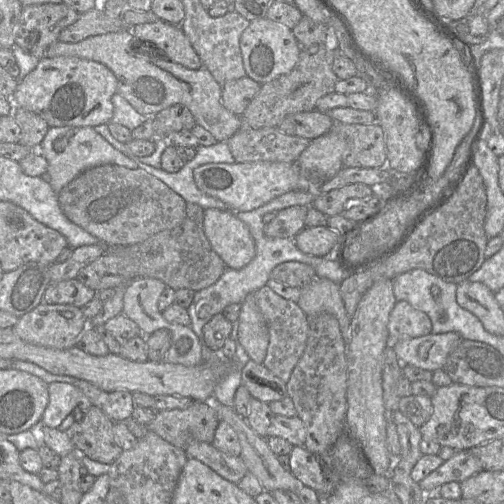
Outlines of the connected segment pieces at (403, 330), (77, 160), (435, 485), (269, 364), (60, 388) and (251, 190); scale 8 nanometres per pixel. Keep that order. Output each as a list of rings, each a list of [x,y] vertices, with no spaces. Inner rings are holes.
[[[397,301],[389,317],[388,332],[390,341],[421,337],[432,333],[432,323],[424,312],[406,301]]]
[[[90,126],[49,127],[38,148],[38,152],[46,158],[48,163],[47,172],[41,177],[49,182],[56,194],[78,174],[91,167],[104,164],[116,164],[129,169],[138,168],[138,164],[134,160],[115,149]]]
[[[459,450],[420,483],[427,494],[434,494],[444,484],[463,482],[483,470],[480,460],[468,450]]]
[[[268,286],[253,291],[254,300],[258,305],[269,332],[269,345],[263,365],[275,376],[287,383],[303,355],[308,338],[309,318],[296,302],[287,300]]]
[[[52,382],[48,384],[49,402],[40,425],[67,431],[92,403],[74,384]]]
[[[209,163],[194,170],[195,183],[202,192],[220,199],[239,212],[252,211],[282,194],[299,190],[299,179],[296,163]]]

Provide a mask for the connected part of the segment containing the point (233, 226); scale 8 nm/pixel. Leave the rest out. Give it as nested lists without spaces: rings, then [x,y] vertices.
[[[204,209],[204,232],[227,268],[242,269],[256,255],[255,241],[248,226],[230,212]]]

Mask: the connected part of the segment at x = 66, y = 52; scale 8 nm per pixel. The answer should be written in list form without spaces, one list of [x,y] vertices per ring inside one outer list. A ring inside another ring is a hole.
[[[128,28],[91,36],[77,43],[58,41],[46,49],[44,57],[73,56],[104,64],[117,78],[117,93],[144,116],[153,117],[163,109],[181,104],[191,111],[196,124],[208,130],[218,142],[227,142],[241,129],[241,117],[222,104],[222,86],[205,67],[197,70],[186,68],[166,59],[152,46],[140,46],[136,40]]]

